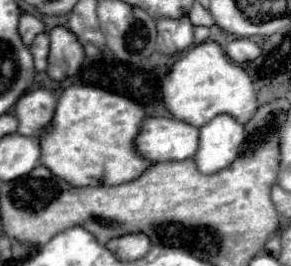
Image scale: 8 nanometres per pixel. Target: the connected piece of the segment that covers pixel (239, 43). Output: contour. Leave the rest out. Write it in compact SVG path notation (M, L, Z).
M236 38L226 46L226 54L236 62L236 64L244 64L250 60L256 60L260 56L260 46L252 40L246 38Z

